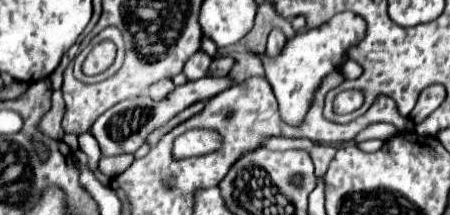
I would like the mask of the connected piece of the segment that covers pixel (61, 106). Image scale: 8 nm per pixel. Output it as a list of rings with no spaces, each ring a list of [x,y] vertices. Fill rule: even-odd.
[[[61,89],[53,90],[51,97],[51,108],[49,112],[45,112],[45,118],[39,120],[39,132],[49,136],[51,140],[63,140],[65,132],[61,128],[61,120],[63,120],[63,112],[65,112],[65,103]]]

